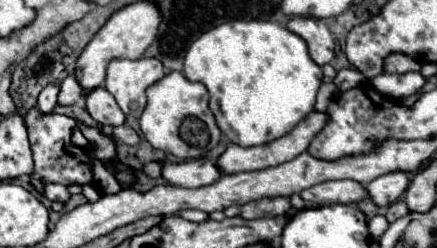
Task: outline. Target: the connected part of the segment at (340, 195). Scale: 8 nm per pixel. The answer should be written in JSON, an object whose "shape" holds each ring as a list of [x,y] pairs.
{"shape":[[[331,180],[331,182],[321,182],[317,186],[311,186],[303,190],[299,196],[305,202],[315,202],[315,204],[351,204],[359,202],[365,196],[365,188],[355,182],[355,180]]]}

